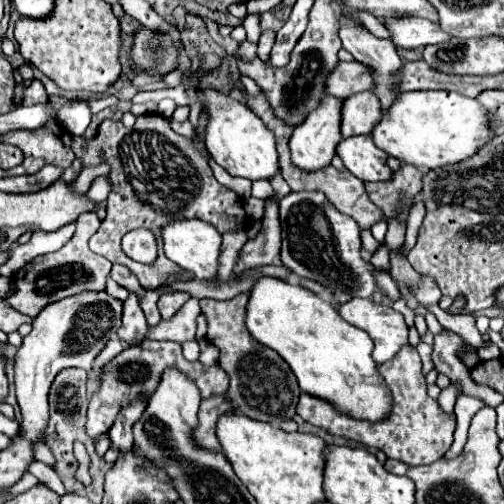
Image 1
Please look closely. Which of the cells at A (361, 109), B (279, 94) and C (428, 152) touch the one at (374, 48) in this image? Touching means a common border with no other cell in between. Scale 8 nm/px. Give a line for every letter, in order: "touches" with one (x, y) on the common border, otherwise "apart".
A: touches (378, 97)
B: touches (340, 40)
C: touches (391, 103)

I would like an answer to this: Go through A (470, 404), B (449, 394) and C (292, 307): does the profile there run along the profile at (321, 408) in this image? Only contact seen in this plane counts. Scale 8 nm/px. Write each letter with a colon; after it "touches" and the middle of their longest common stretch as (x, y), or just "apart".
A: touches (453, 436)
B: touches (443, 410)
C: touches (350, 414)

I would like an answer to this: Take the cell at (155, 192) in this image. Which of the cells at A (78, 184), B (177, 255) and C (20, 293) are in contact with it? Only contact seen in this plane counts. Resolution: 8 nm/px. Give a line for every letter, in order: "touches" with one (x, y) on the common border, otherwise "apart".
A: touches (98, 164)
B: touches (182, 218)
C: touches (96, 252)

